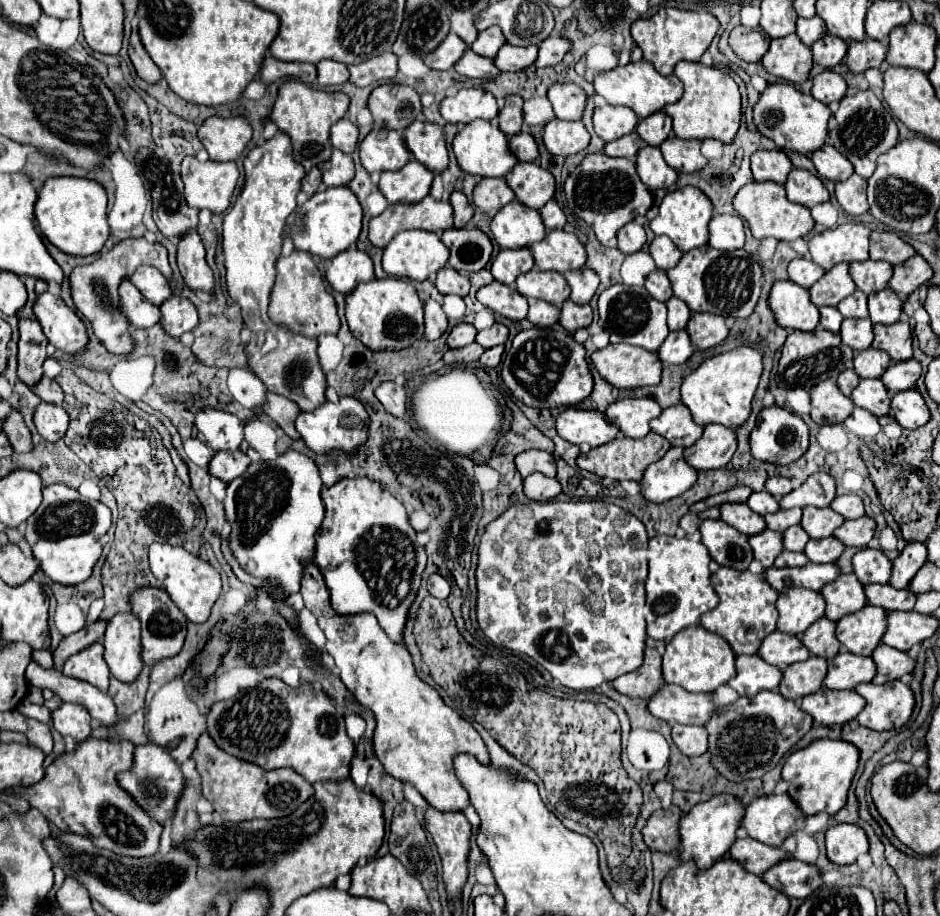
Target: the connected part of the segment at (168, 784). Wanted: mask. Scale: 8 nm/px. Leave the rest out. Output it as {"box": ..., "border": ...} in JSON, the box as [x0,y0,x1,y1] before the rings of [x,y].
{"box":[116,742,184,824],"border":[[[152,742],[136,746],[132,770],[120,772],[116,778],[118,778],[118,784],[124,790],[128,790],[136,798],[136,802],[160,824],[164,824],[168,820],[168,814],[174,810],[176,800],[184,788],[184,776],[180,772],[180,766],[174,762],[174,758],[168,754],[166,748],[156,746]]]}

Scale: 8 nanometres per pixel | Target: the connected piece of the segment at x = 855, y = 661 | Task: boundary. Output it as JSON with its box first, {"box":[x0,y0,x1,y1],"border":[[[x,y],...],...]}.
{"box":[824,650,876,690],"border":[[[842,650],[828,664],[828,676],[824,680],[826,688],[852,690],[860,682],[872,682],[876,676],[876,662],[870,656],[856,656]]]}

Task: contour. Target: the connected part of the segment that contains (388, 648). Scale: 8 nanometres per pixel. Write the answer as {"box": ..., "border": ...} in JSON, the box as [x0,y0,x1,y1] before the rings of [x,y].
{"box":[300,562,488,810],"border":[[[314,562],[304,564],[300,594],[326,634],[326,652],[334,658],[340,680],[364,708],[374,712],[374,752],[386,772],[394,778],[412,782],[426,802],[438,810],[466,810],[470,804],[468,794],[454,776],[452,756],[470,752],[480,762],[488,764],[488,750],[480,734],[456,710],[446,706],[430,684],[418,678],[410,652],[386,636],[376,616],[340,616],[332,610],[328,586]]]}

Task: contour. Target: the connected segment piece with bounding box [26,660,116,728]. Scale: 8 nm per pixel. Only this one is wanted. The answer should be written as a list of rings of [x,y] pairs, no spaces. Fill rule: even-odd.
[[[34,660],[26,668],[26,680],[38,688],[50,688],[64,702],[84,706],[90,712],[90,716],[98,720],[102,726],[110,728],[116,724],[116,706],[112,704],[110,696],[106,696],[106,692],[100,692],[88,682],[68,678],[58,670],[44,670]]]

